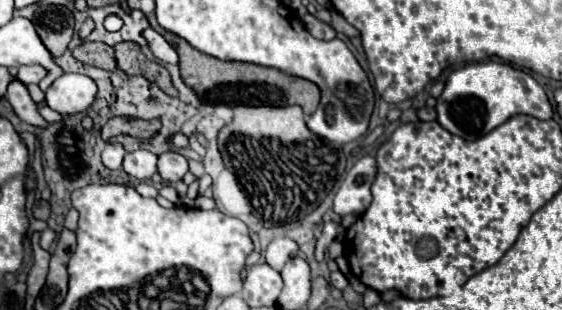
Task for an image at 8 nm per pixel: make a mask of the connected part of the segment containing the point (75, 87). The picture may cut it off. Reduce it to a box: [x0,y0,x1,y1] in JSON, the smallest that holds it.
[45,74,97,114]

